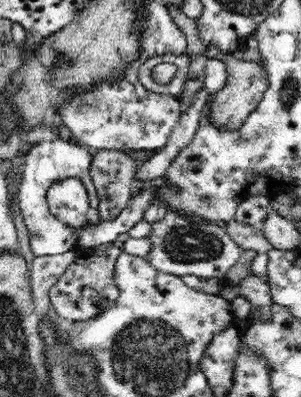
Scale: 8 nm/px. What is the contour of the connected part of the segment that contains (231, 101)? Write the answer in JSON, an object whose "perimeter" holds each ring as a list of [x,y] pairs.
{"perimeter":[[[228,55],[224,59],[226,64],[226,74],[228,81],[225,86],[215,93],[212,101],[209,103],[209,119],[213,125],[234,131],[240,129],[246,122],[246,119],[257,109],[257,105],[262,101],[264,92],[269,87],[266,65],[256,62],[244,61]]]}

